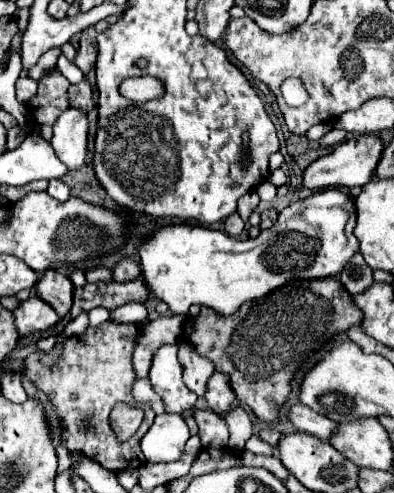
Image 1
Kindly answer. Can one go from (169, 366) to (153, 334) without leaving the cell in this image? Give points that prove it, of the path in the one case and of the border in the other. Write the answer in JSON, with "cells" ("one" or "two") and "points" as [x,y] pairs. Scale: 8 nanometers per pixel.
{"cells":"two","points":[[149,378],[152,361],[155,357],[155,352],[157,352],[157,350],[159,350],[159,348],[163,347],[164,345],[178,345]]}

